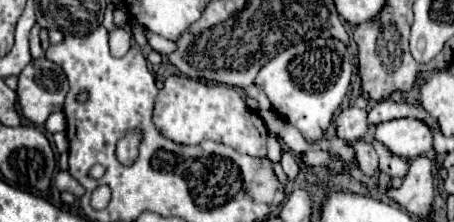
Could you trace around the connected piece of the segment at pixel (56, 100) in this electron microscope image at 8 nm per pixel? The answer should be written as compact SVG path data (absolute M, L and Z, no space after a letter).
M48 60L28 64L18 76L18 102L32 124L42 126L52 112L62 110L66 92L68 80L62 68Z

